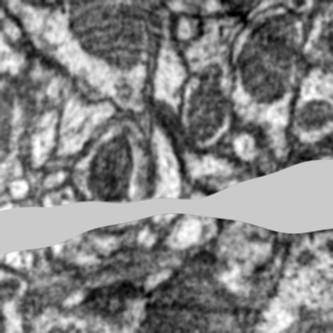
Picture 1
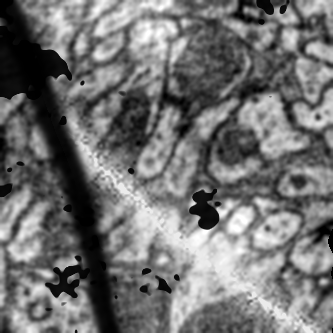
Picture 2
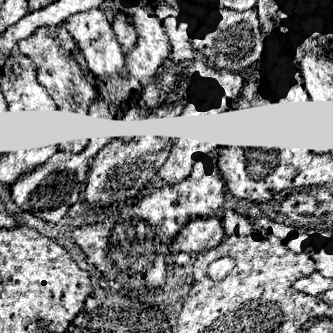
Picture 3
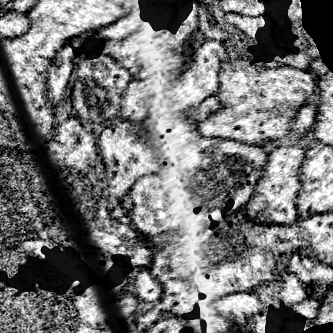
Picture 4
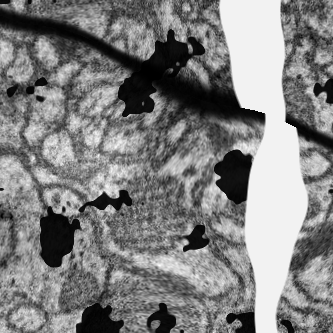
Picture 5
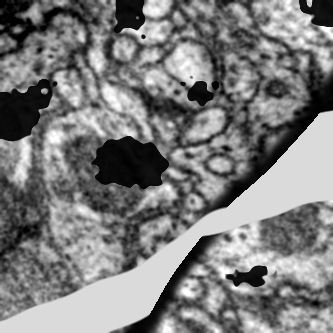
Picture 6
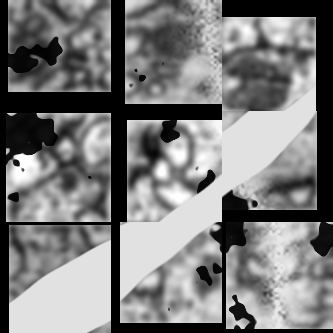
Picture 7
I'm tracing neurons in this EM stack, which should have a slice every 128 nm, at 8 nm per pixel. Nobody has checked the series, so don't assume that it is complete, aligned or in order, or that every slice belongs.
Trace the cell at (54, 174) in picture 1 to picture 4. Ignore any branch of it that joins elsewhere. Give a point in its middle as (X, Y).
(11, 25)

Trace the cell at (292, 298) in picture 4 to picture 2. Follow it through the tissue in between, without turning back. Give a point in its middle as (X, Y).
(323, 51)

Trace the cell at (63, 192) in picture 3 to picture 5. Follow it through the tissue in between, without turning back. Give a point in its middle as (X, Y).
(59, 151)

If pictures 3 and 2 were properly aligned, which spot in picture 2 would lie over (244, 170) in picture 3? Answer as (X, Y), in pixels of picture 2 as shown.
(217, 146)

